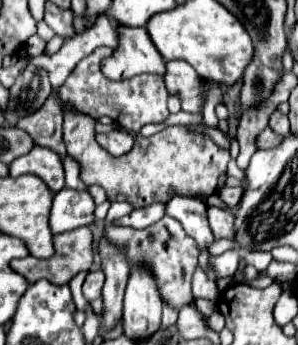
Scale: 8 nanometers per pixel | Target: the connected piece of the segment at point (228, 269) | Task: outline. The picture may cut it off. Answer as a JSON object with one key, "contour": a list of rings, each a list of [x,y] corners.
{"contour":[[[239,247],[229,251],[229,253],[223,253],[219,257],[215,255],[209,255],[209,261],[215,265],[215,271],[221,275],[221,277],[233,277],[237,267],[239,267]]]}

